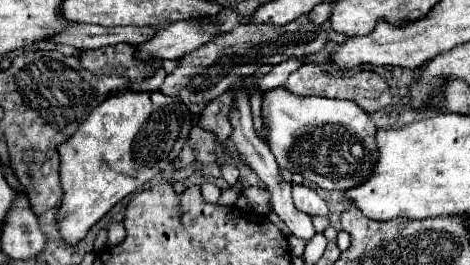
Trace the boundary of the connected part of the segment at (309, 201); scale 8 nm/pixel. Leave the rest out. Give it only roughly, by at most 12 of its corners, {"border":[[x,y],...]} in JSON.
{"border":[[292,185],[298,211],[328,215],[328,205],[306,185]]}

